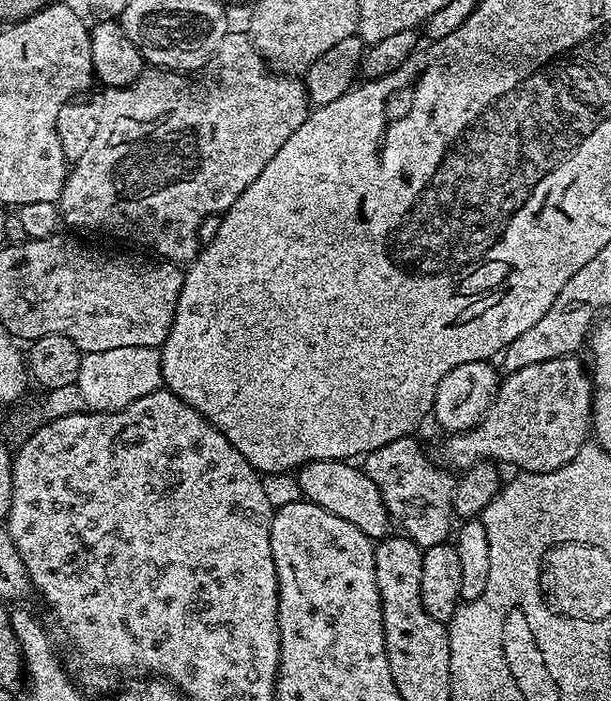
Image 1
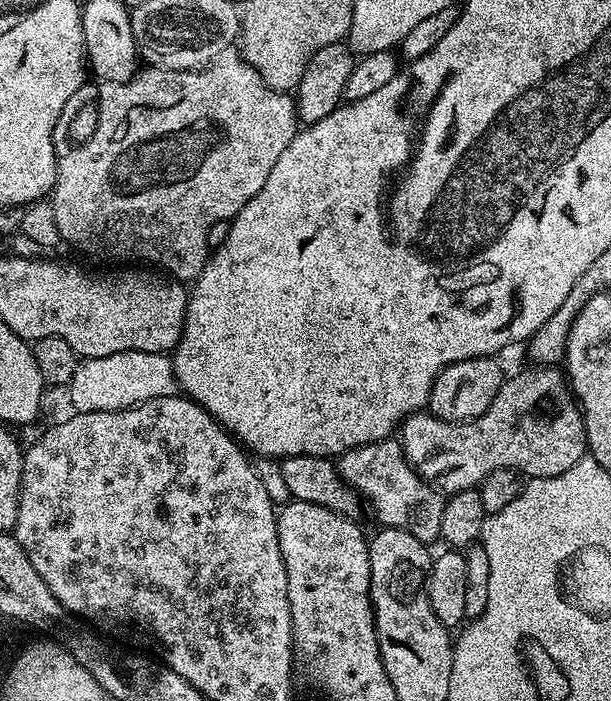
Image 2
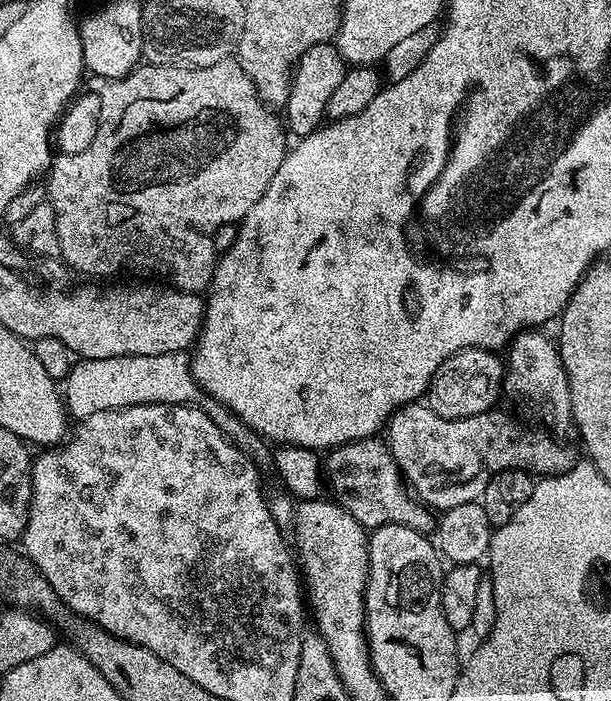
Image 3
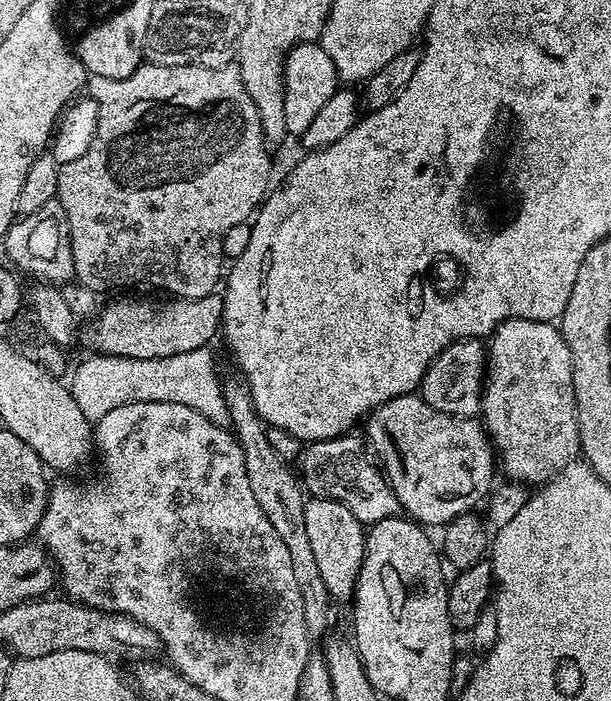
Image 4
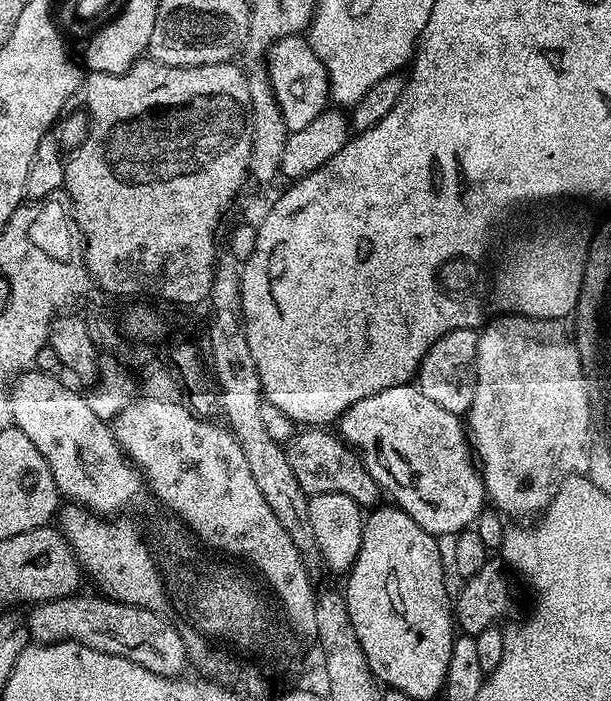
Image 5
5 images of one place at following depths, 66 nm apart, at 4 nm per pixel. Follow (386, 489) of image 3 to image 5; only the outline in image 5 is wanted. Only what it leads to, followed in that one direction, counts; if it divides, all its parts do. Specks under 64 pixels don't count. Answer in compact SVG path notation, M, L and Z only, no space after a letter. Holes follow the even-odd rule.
M308 426L297 431L287 445L288 462L298 486L307 492L309 497L318 494L346 494L346 498L354 498L354 502L361 506L372 506L381 499L380 488L370 478L366 466L359 455L349 448L339 435L330 433L320 426Z

